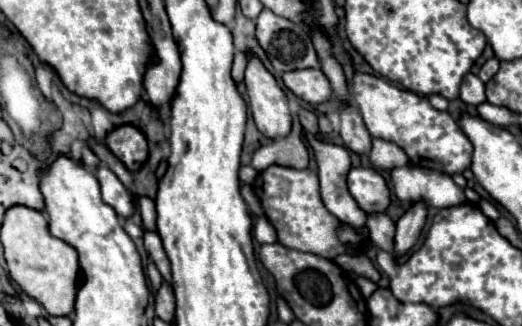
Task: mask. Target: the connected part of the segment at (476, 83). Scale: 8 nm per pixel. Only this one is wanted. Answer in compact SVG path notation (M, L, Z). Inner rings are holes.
M468 74L462 82L462 88L460 88L460 100L464 104L472 104L472 106L478 106L486 100L486 94L484 94L484 82L476 76L476 74Z

